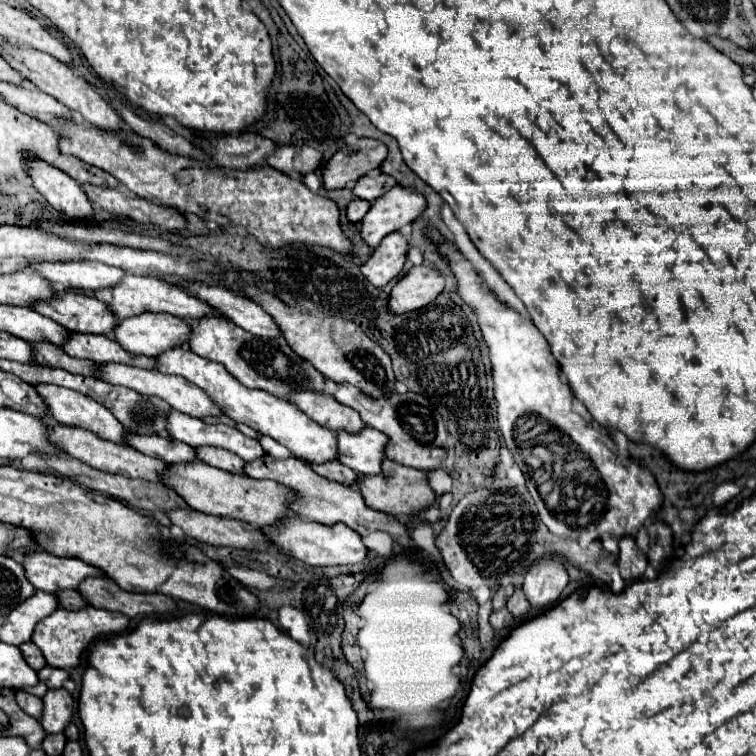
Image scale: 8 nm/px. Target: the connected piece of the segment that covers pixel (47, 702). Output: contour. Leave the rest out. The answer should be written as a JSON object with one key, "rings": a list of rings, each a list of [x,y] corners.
{"rings":[[[50,689],[44,695],[44,713],[42,713],[42,727],[46,733],[62,733],[68,723],[72,721],[74,713],[74,699],[66,689]]]}

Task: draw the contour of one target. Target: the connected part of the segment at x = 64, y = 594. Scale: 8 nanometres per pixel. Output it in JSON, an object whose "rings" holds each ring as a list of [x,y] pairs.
{"rings":[[[74,589],[60,591],[58,593],[58,601],[60,601],[60,607],[64,607],[68,611],[78,611],[78,609],[84,609],[88,605],[88,601],[84,601],[82,593],[78,593]]]}

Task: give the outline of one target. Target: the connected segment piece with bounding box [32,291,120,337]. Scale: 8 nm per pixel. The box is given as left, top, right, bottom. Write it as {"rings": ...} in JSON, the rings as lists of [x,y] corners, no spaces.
{"rings":[[[64,291],[52,301],[36,303],[32,309],[54,319],[62,327],[78,333],[112,337],[116,325],[120,323],[120,319],[116,319],[112,309],[104,301],[74,291]]]}

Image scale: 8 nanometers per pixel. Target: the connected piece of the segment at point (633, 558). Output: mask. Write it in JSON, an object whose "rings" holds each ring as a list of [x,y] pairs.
{"rings":[[[622,537],[620,539],[620,555],[618,555],[618,569],[620,575],[624,577],[626,585],[632,585],[634,581],[644,579],[648,561],[646,557],[638,551],[634,537]]]}

